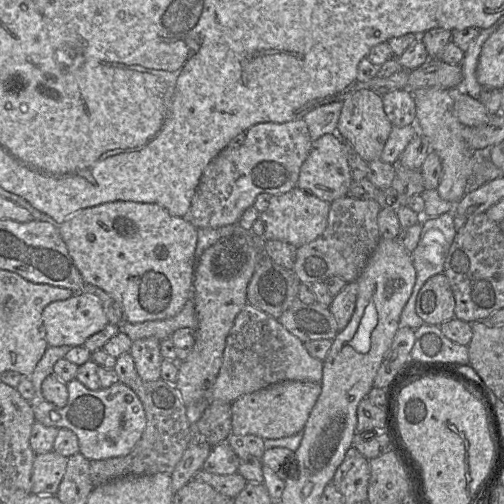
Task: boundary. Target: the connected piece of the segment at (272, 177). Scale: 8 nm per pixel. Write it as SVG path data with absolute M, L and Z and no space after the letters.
M303 119L293 120L285 123L271 123L271 122L263 122L258 123L252 127L250 127L246 132L246 138L244 143L238 148L229 148L226 147L223 149L204 169L203 174L200 178L199 184L195 191L195 194L191 201L190 209L186 215L186 219L197 229L200 228L220 228L223 226L231 225L238 223L240 217L242 216L243 212L249 208L250 206L254 205L255 199L259 194L270 194L270 195L277 195L283 194L294 187L297 187L297 182L299 178L300 168L304 161L306 160L309 151L312 146L312 139L310 137L310 133L308 130L308 126Z

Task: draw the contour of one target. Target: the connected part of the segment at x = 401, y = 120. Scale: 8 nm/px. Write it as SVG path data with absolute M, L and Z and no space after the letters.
M399 89L386 93L382 97L384 112L395 127L414 125L416 105L413 93L409 89Z

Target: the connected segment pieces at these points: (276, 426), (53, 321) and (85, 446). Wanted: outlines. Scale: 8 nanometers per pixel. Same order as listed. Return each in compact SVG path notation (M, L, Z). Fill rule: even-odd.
M283 381L243 395L232 403L232 433L255 435L262 439L294 436L304 430L306 422L321 394L321 384Z
M77 293L68 299L48 304L42 312L42 324L48 346L83 346L92 335L109 323L101 301L90 294Z
M74 378L67 383L67 391L68 401L62 408L34 397L30 404L35 421L74 432L79 453L89 461L126 456L132 451L146 427L146 416L140 399L130 387L117 382L109 388L90 390Z

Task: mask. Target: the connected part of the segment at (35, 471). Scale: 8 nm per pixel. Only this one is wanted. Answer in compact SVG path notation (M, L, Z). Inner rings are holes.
M51 451L36 455L31 474L31 493L55 495L65 474L68 458Z

